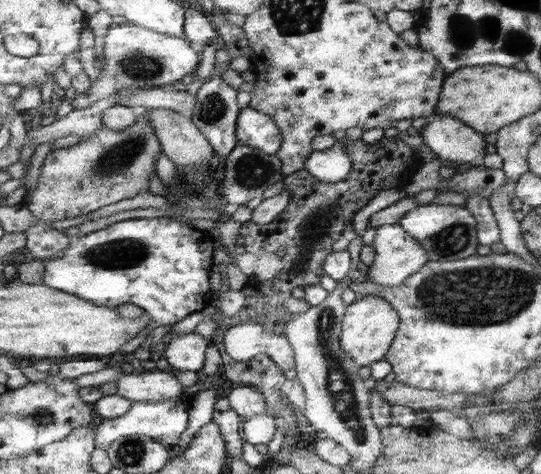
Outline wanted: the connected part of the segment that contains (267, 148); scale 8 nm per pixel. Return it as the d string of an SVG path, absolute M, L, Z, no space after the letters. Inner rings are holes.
M248 106L241 110L237 134L238 144L261 148L270 155L278 154L284 144L281 127L276 121L268 114L258 112L255 108Z

